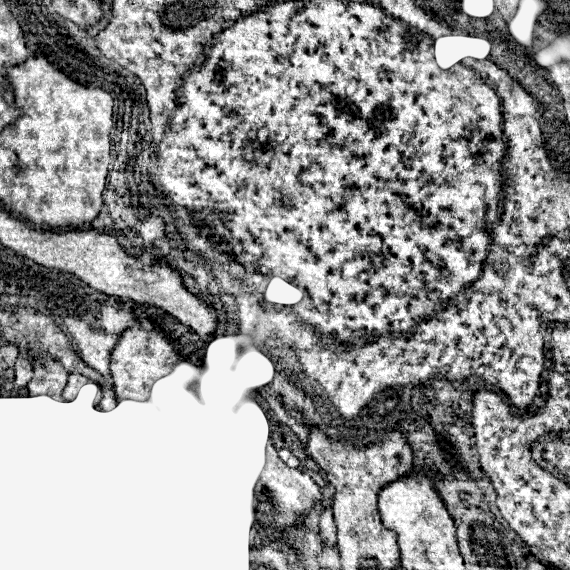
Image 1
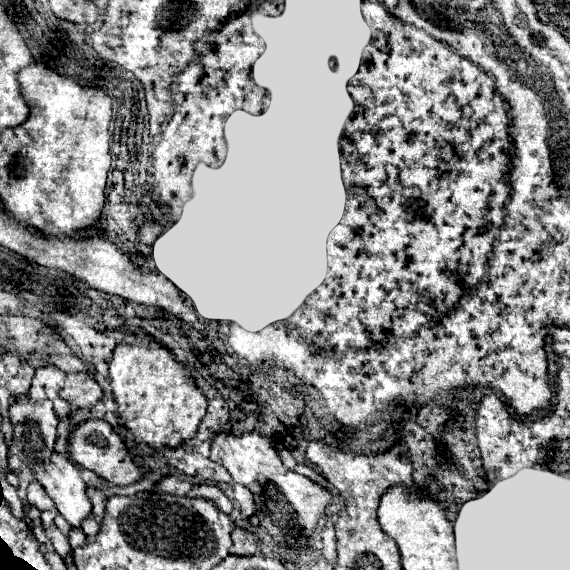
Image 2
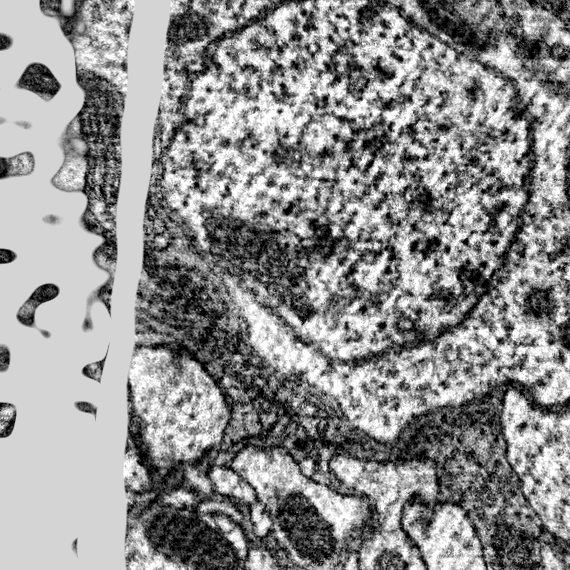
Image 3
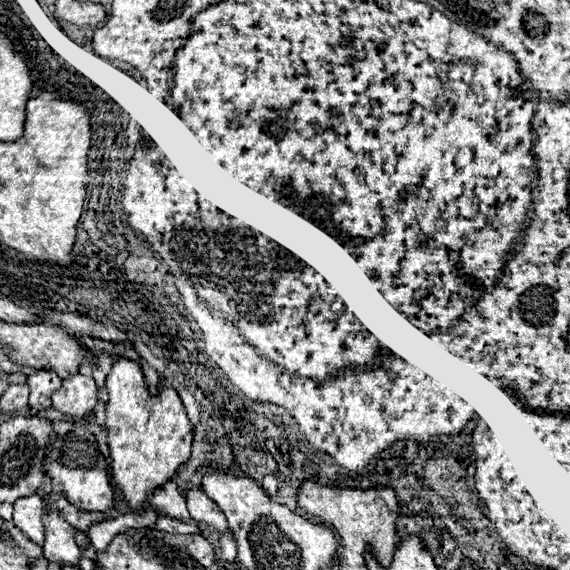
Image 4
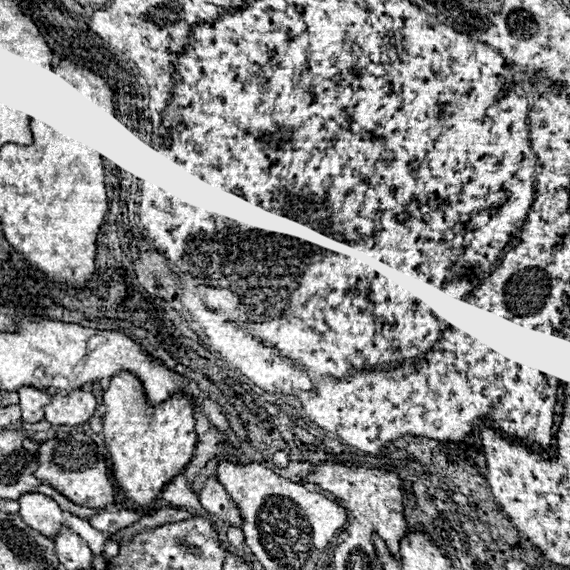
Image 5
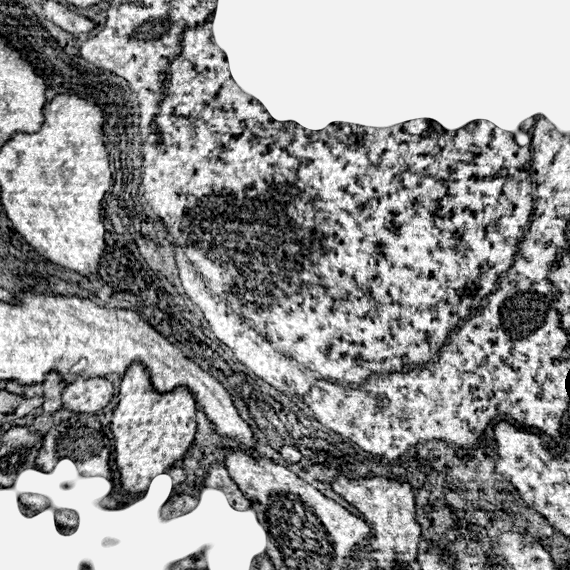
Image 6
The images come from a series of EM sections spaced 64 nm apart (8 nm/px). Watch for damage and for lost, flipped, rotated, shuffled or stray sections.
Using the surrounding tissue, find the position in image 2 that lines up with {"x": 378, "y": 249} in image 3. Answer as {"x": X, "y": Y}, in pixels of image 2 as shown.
{"x": 359, "y": 242}

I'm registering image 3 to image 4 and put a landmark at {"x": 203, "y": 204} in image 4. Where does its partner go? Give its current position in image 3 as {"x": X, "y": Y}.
{"x": 240, "y": 198}

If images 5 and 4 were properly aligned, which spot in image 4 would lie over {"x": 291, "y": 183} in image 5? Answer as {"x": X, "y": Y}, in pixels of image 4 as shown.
{"x": 291, "y": 174}

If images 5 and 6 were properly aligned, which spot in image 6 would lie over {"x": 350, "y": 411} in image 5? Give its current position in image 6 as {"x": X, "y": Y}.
{"x": 364, "y": 414}

